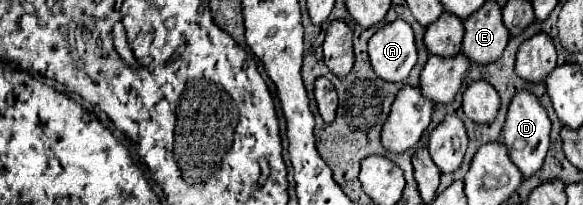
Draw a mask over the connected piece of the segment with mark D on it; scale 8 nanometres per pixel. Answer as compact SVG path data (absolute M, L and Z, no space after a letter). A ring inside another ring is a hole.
M520 91L518 95L514 95L514 99L508 107L508 117L506 117L506 125L502 131L502 141L508 149L512 163L516 163L516 167L522 171L524 179L528 179L530 175L534 175L542 169L542 163L546 159L546 151L550 147L550 119L548 119L546 111L542 109L540 101L534 95L530 95L528 91Z

